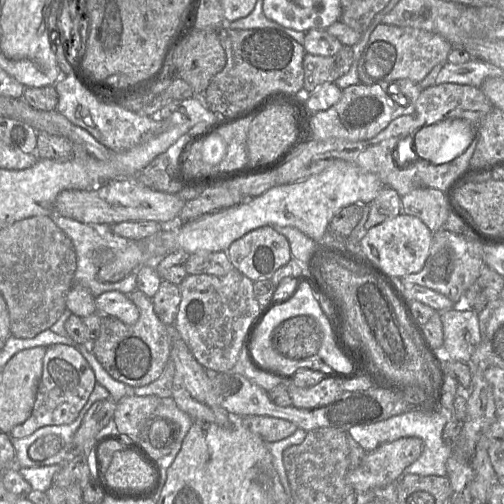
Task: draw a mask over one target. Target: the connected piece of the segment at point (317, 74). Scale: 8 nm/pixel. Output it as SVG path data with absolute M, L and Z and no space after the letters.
M343 45L333 56L306 53L303 59L303 89L311 93L323 83L334 83L349 71L352 62L352 47L347 45Z

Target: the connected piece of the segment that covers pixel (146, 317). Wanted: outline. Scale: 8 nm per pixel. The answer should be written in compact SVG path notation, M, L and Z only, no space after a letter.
M138 289L126 296L138 308L139 319L135 324L127 325L115 317L100 315L100 334L92 344L91 351L113 379L140 388L162 375L170 358L170 337L167 326L156 315L150 298Z

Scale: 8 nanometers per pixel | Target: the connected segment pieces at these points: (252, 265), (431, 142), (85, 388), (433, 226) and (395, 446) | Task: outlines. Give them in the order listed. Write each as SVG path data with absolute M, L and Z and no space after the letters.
M271 226L255 229L234 241L227 250L227 255L234 269L253 282L271 279L279 268L292 259L288 240Z
M446 119L419 130L414 136L414 151L433 165L452 161L473 139L473 127L464 119Z
M65 344L48 346L31 414L23 423L9 432L10 437L21 439L44 426L72 423L87 402L96 383L91 366L76 348Z
M417 188L401 197L402 214L410 215L420 219L432 233L441 229L450 213L457 216L453 210L449 195L434 188Z
M408 437L384 443L373 451L365 453L358 467L348 471L347 483L356 493L367 492L391 483L397 483L404 475L405 469L419 458L422 451L423 441L419 438Z

